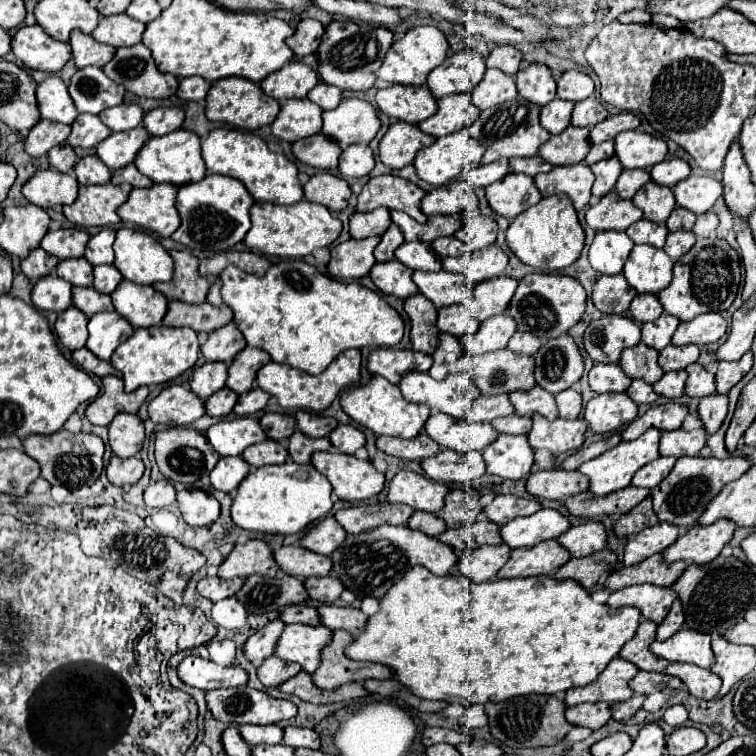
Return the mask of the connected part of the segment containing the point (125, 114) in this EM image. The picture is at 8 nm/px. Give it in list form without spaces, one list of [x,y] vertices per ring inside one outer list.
[[[120,104],[114,108],[106,108],[100,114],[100,120],[112,132],[120,132],[120,130],[132,130],[132,128],[140,126],[142,116],[144,116],[144,110],[138,104]]]

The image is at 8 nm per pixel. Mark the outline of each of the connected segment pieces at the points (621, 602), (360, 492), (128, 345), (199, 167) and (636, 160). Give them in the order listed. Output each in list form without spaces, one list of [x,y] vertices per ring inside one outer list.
[[[638,584],[638,586],[628,586],[628,588],[612,592],[606,604],[610,608],[634,606],[640,610],[640,614],[646,620],[660,624],[666,618],[674,600],[676,600],[676,592],[672,588],[662,588],[654,584]]]
[[[314,452],[312,464],[324,474],[340,500],[366,500],[384,488],[384,474],[372,462],[358,460],[342,452]]]
[[[152,326],[152,328],[138,328],[114,350],[112,364],[116,370],[122,372],[126,392],[134,392],[140,386],[156,386],[174,380],[188,368],[192,368],[198,360],[198,334],[192,328],[170,328],[170,326]]]
[[[174,130],[166,136],[150,138],[146,142],[146,148],[138,152],[138,160],[134,160],[134,164],[152,182],[170,182],[176,186],[184,186],[190,182],[198,182],[206,176],[206,166],[200,156],[200,138],[188,130]]]
[[[638,130],[620,132],[614,142],[616,156],[624,168],[652,168],[668,154],[668,146],[664,140],[652,138],[650,134]]]

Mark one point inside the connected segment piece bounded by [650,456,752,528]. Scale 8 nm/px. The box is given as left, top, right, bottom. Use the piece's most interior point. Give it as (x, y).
(681, 498)

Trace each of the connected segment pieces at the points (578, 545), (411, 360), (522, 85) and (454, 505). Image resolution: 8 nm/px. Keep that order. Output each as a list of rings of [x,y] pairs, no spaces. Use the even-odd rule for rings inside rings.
[[[584,522],[558,536],[558,544],[562,544],[562,548],[566,548],[572,558],[590,556],[606,548],[606,530],[600,522]]]
[[[378,348],[368,358],[368,370],[376,376],[384,376],[392,384],[408,372],[428,372],[432,366],[432,356],[416,350],[398,350],[398,348]]]
[[[528,64],[516,74],[518,94],[526,100],[544,106],[556,98],[556,80],[544,64]]]
[[[472,488],[450,490],[444,500],[444,508],[436,512],[446,522],[446,528],[458,528],[460,524],[474,524],[482,514],[478,492]]]

